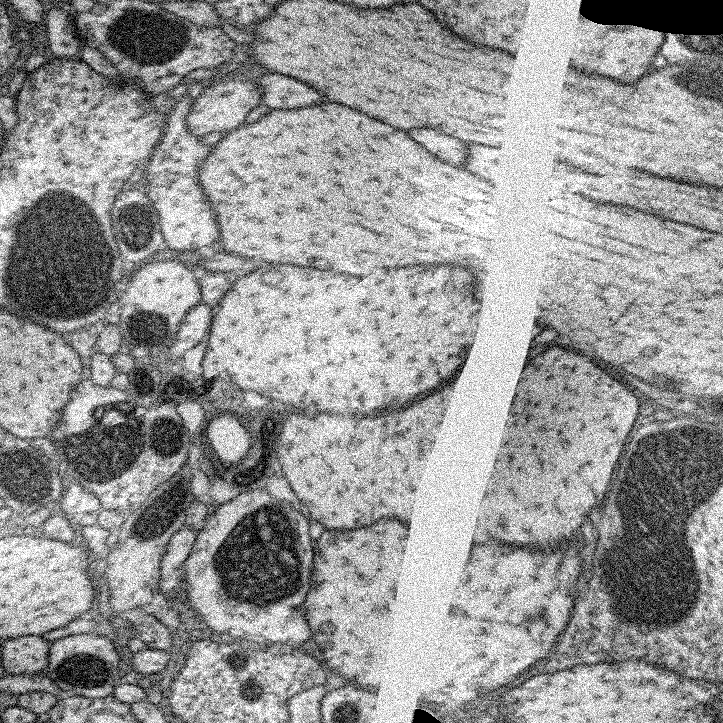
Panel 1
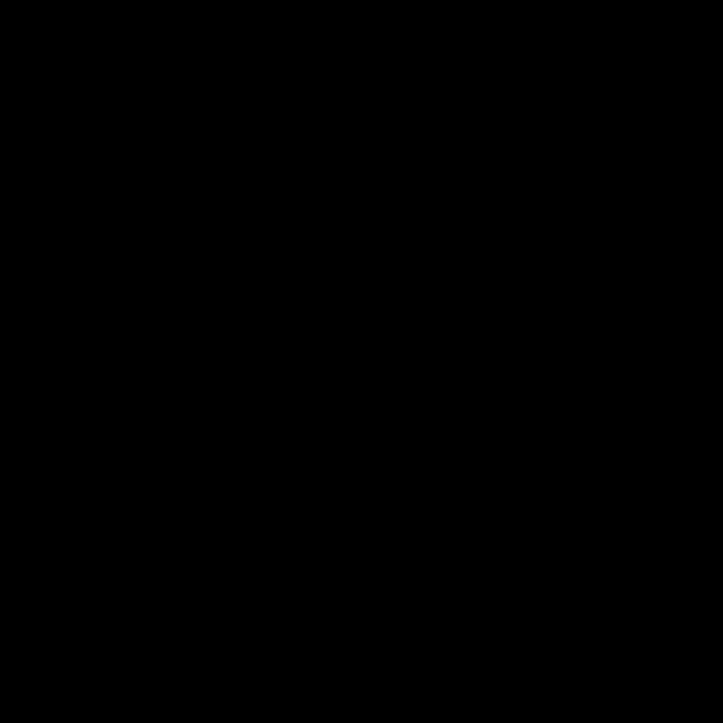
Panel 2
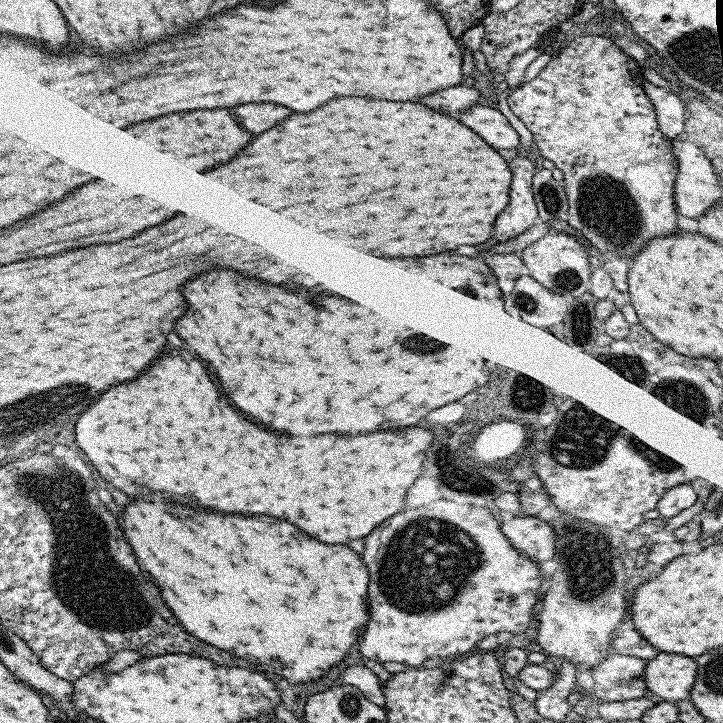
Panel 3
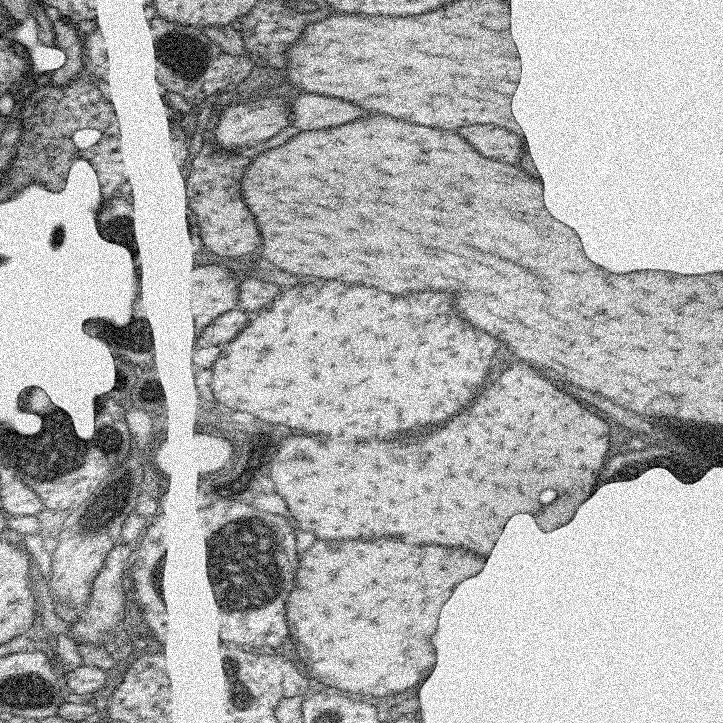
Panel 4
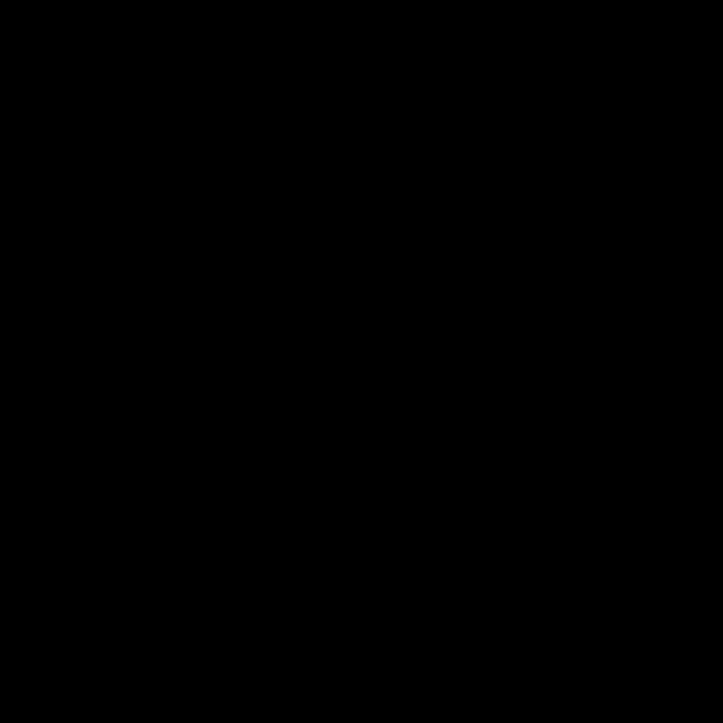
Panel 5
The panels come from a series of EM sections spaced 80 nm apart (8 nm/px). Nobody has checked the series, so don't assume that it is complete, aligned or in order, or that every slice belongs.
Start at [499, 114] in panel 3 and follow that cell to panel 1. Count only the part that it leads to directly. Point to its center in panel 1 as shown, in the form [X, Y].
[221, 106]

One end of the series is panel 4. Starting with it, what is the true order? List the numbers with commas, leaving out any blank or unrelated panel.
4, 1, 3

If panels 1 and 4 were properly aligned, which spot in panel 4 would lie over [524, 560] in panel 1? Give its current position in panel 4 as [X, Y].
[479, 559]

